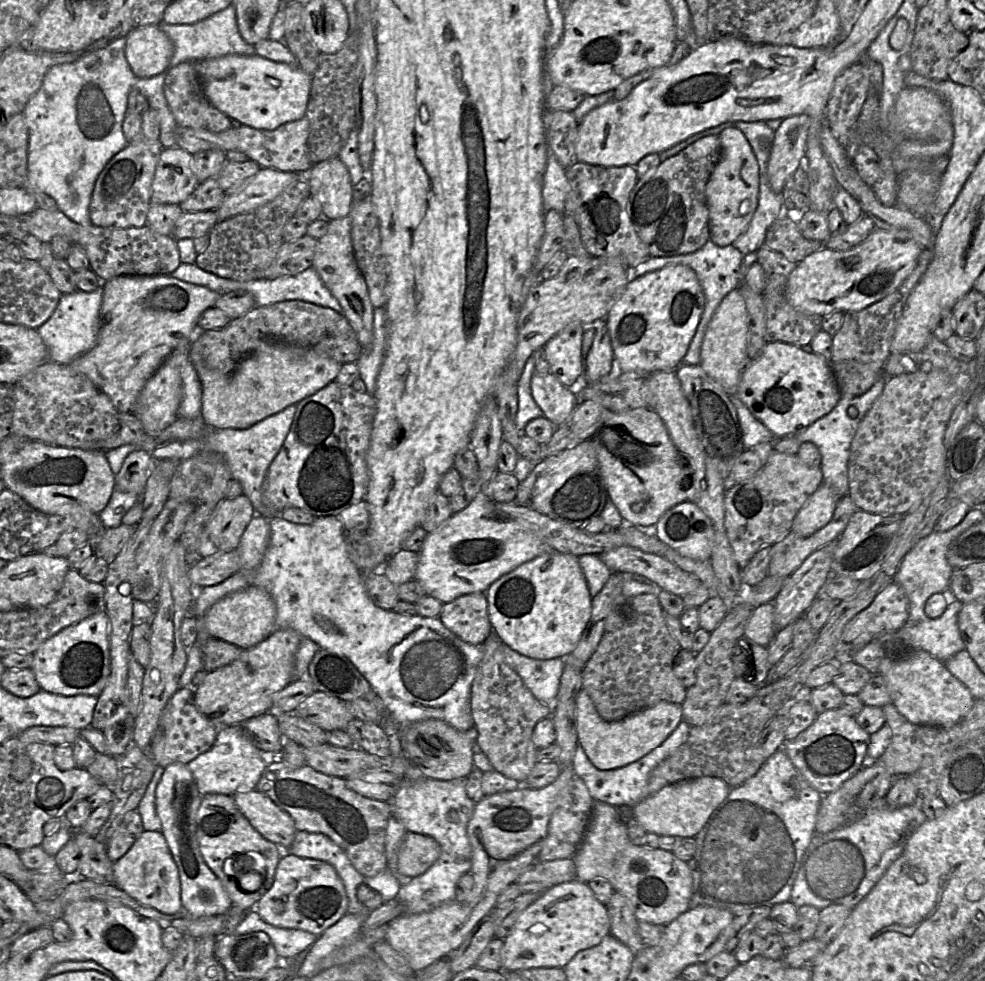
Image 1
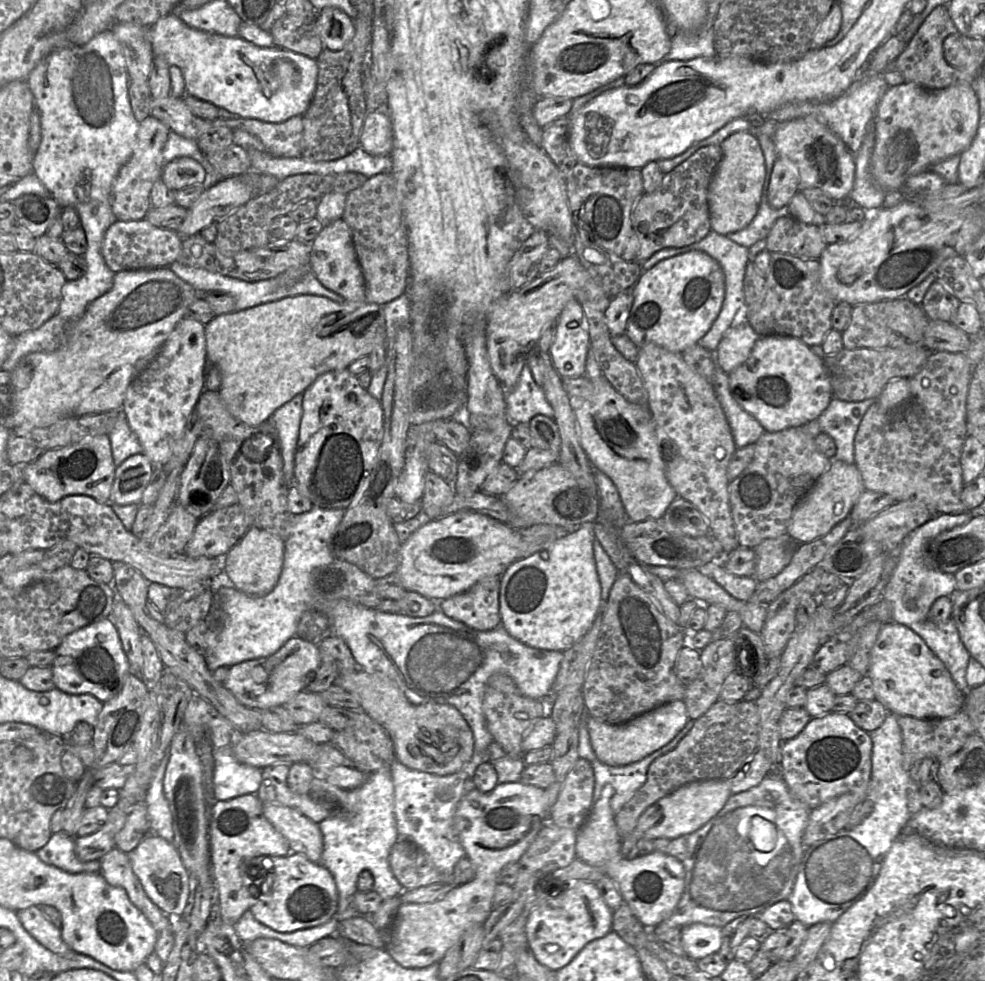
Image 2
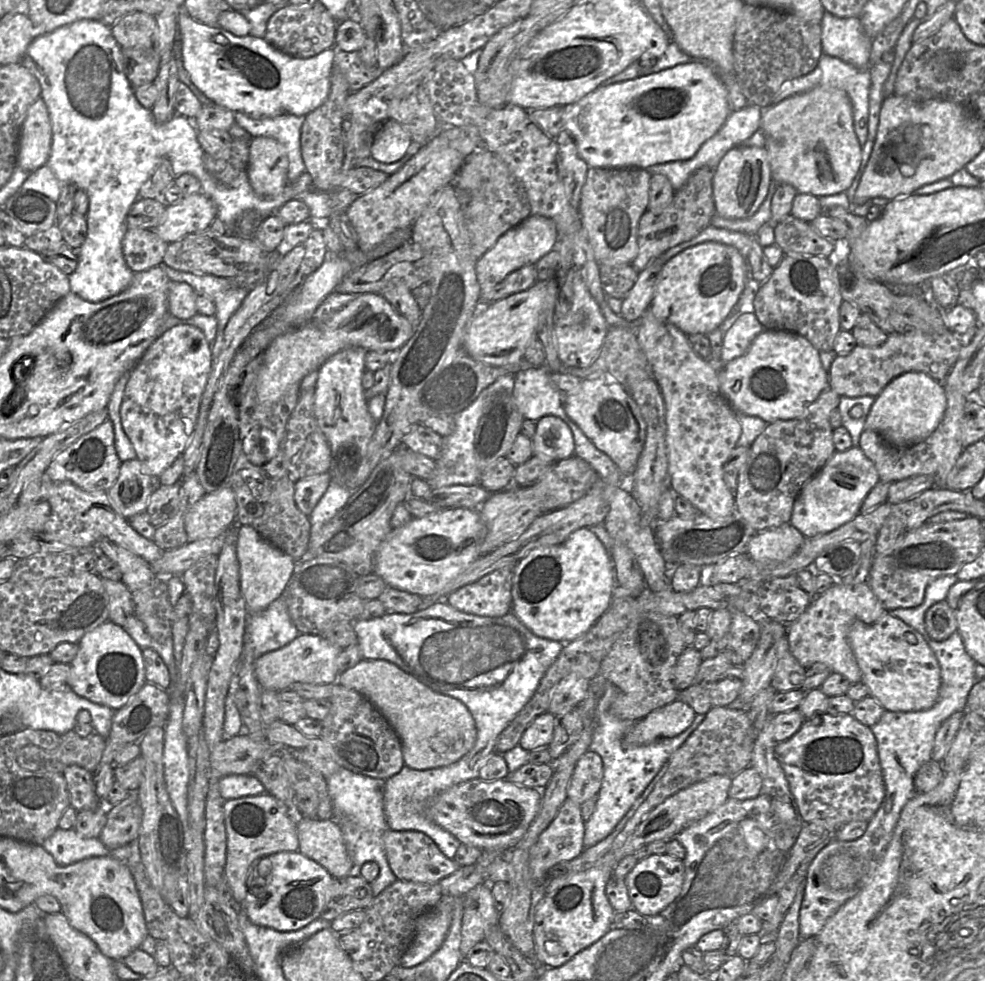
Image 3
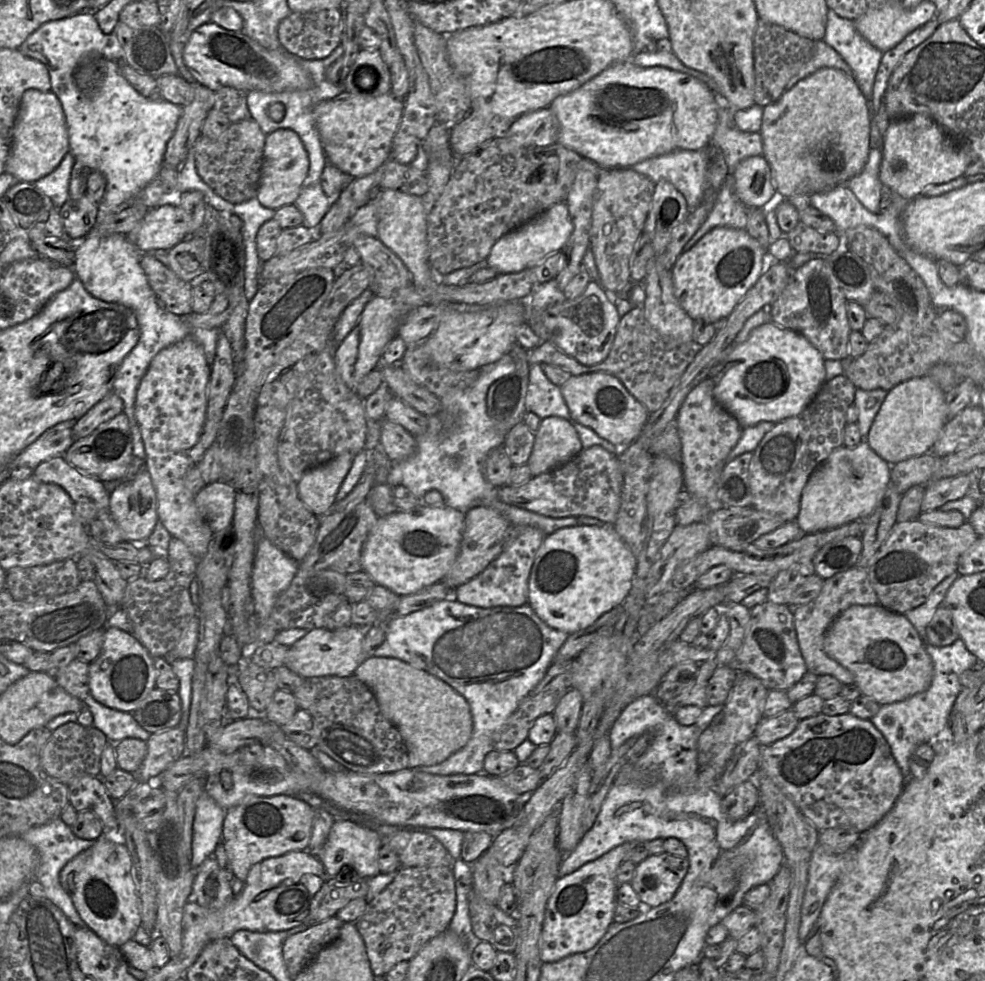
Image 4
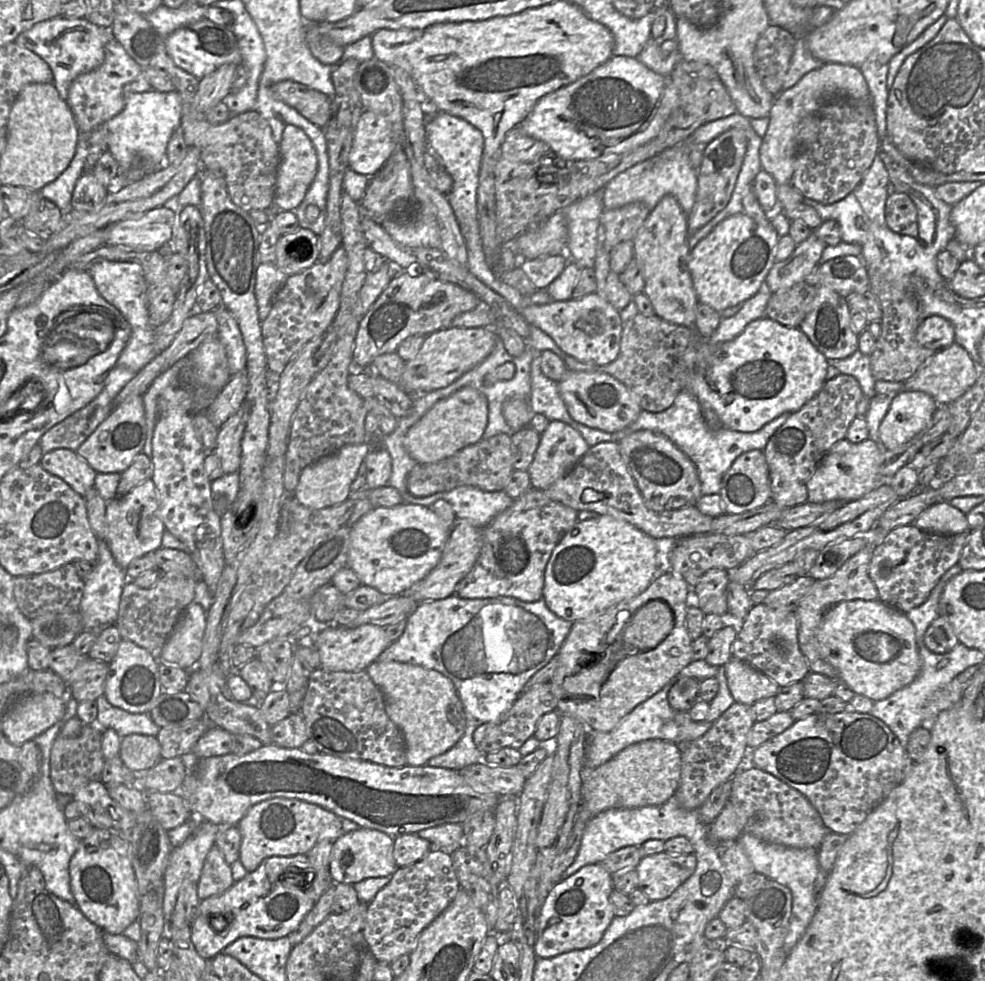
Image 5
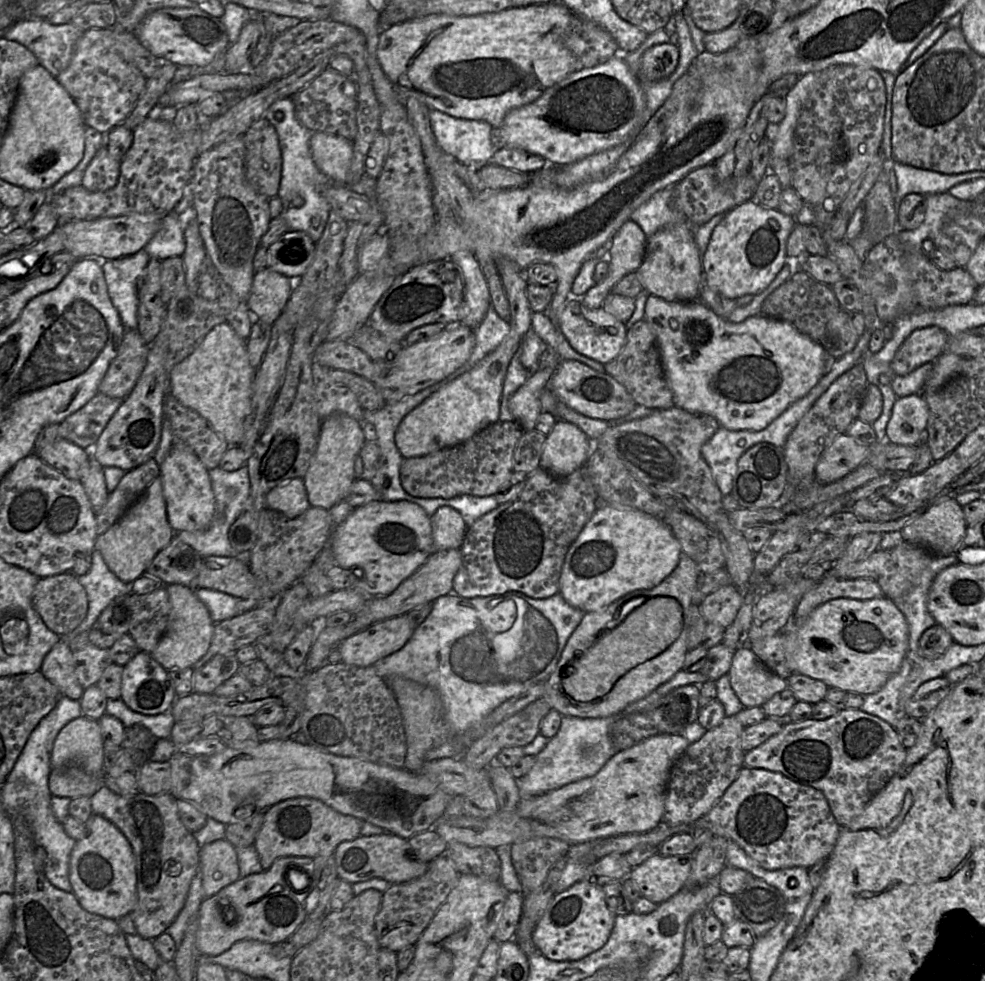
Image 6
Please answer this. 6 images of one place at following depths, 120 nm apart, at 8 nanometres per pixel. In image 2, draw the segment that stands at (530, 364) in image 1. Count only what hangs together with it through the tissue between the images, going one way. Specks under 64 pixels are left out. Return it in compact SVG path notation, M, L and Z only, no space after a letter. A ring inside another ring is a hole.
M526 364L515 387L506 393L506 415L513 424L529 424L536 415L554 419L554 410Z

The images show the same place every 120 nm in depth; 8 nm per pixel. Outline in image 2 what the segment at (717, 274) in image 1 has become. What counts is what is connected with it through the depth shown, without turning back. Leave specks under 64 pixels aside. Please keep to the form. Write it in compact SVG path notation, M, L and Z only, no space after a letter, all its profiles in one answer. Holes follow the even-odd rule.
M711 230L703 239L696 243L680 248L666 248L656 252L649 259L640 263L640 266L642 271L645 272L650 270L652 267L663 260L693 250L702 251L714 258L721 266L725 276L725 297L722 308L719 312L719 315L713 322L711 328L698 341L699 345L712 352L713 350L717 349L723 336L731 327L736 314L740 312L741 309L742 311L744 311L744 309L746 308L744 294L744 277L746 274L747 264L750 262L750 253L748 248L733 242L728 236L718 234L717 232Z

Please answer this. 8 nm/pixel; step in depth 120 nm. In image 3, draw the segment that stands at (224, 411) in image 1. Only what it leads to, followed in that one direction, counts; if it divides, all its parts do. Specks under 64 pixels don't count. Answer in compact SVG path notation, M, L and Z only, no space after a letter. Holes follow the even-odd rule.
M334 290L324 299L309 321L277 337L264 350L262 355L265 355L265 359L256 377L257 398L261 403L276 402L289 386L301 382L305 376L319 369L325 361L345 348L356 346L362 347L368 352L394 353L410 340L414 332L415 329L410 322L379 293L345 294Z

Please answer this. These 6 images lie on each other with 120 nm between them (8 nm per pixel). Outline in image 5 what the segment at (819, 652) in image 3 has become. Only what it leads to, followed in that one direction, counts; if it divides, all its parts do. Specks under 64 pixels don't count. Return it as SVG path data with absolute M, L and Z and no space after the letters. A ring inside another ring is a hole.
M869 544L850 557L831 577L815 581L796 608L799 648L807 660L810 672L822 674L839 682L838 671L824 660L818 652L818 630L825 612L835 604L851 600L872 601L878 599L878 590L869 577L871 557L872 546Z

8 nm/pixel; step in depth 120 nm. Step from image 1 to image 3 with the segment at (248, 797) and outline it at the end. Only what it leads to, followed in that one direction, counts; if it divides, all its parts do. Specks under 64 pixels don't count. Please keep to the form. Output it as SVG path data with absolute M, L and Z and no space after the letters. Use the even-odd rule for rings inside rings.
M298 815L297 833L302 854L316 861L334 878L351 876L353 862L338 821Z

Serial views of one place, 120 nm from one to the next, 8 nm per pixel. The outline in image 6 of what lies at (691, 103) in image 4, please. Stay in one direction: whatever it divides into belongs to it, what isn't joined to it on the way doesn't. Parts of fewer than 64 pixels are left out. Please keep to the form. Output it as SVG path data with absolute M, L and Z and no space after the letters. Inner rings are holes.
M620 53L595 67L576 70L546 89L535 101L509 111L500 128L494 130L494 142L539 155L553 166L564 166L625 142L632 142L644 127L645 109L643 85Z

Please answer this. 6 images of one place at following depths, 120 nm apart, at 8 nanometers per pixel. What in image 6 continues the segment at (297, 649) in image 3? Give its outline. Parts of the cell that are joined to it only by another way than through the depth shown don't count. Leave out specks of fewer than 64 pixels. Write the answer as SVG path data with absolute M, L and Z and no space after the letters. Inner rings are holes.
M407 614L400 615L394 618L377 622L367 627L366 629L344 639L337 645L336 649L340 652L341 662L345 664L357 667L373 666L378 660L400 650L411 638L416 627L417 626L412 624Z

